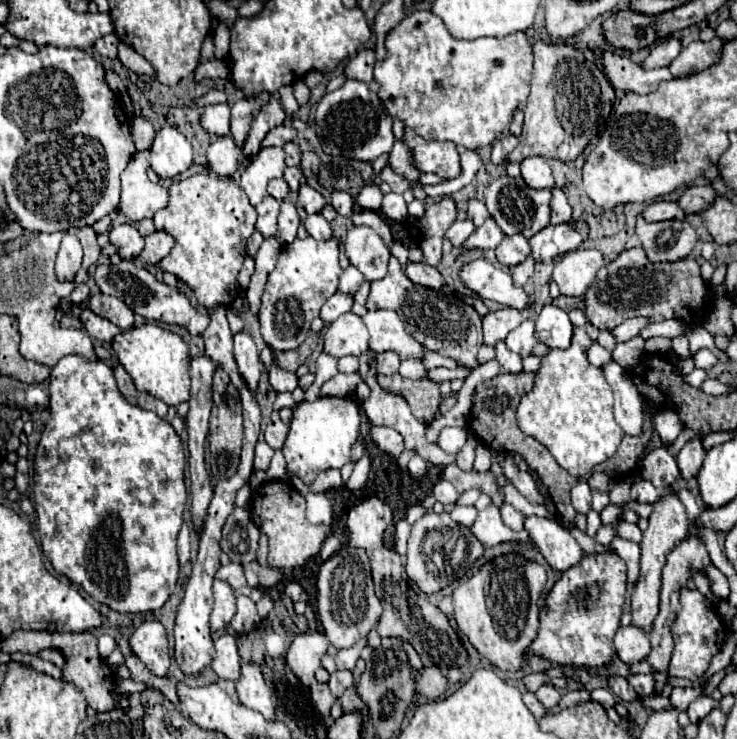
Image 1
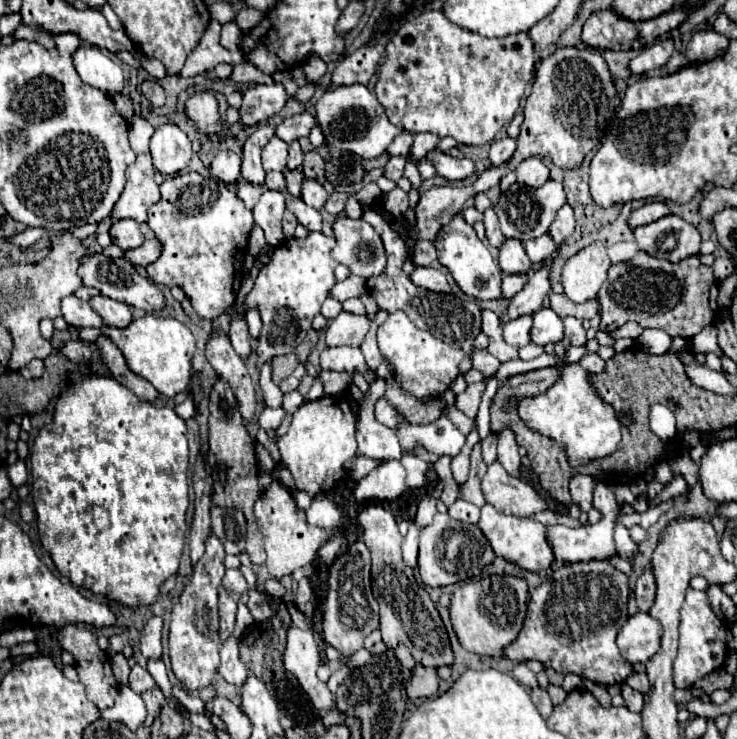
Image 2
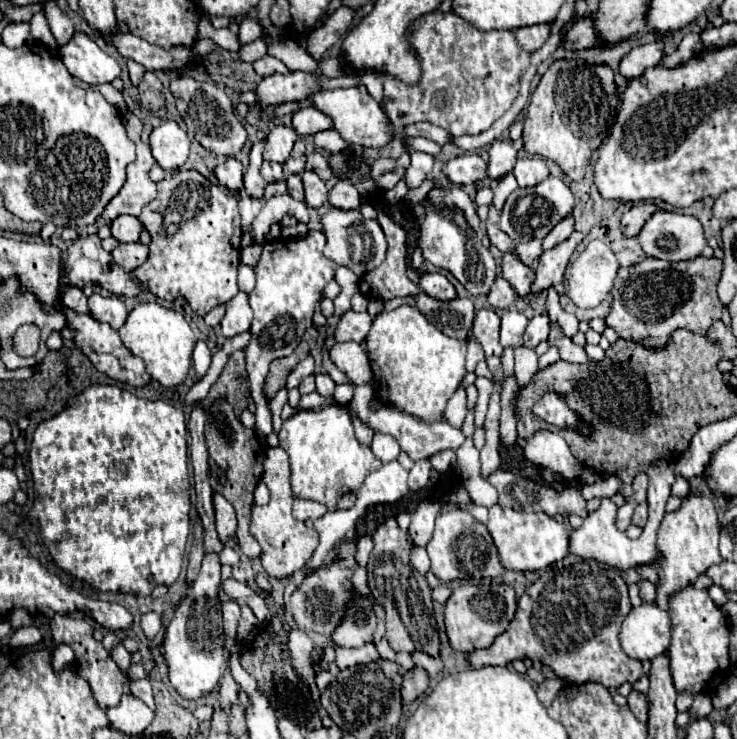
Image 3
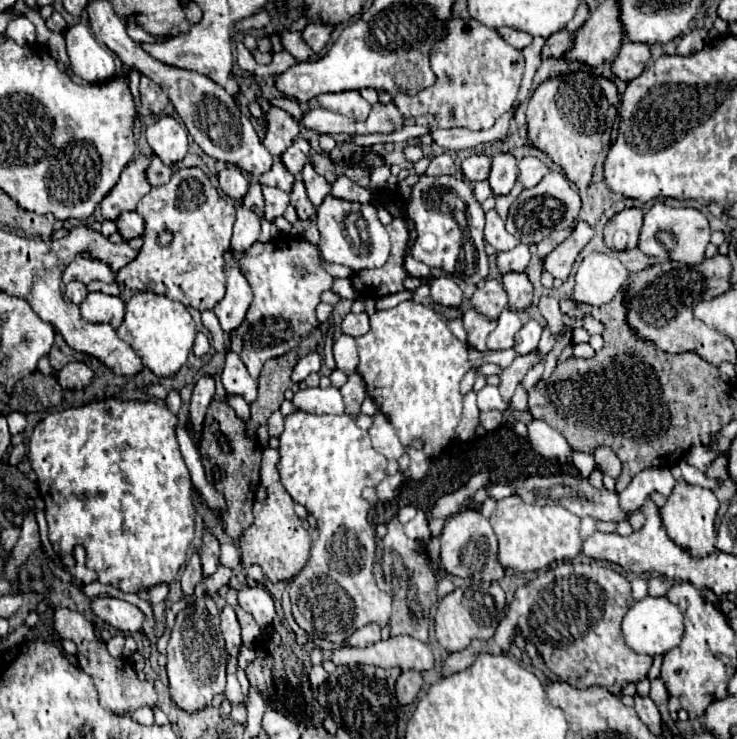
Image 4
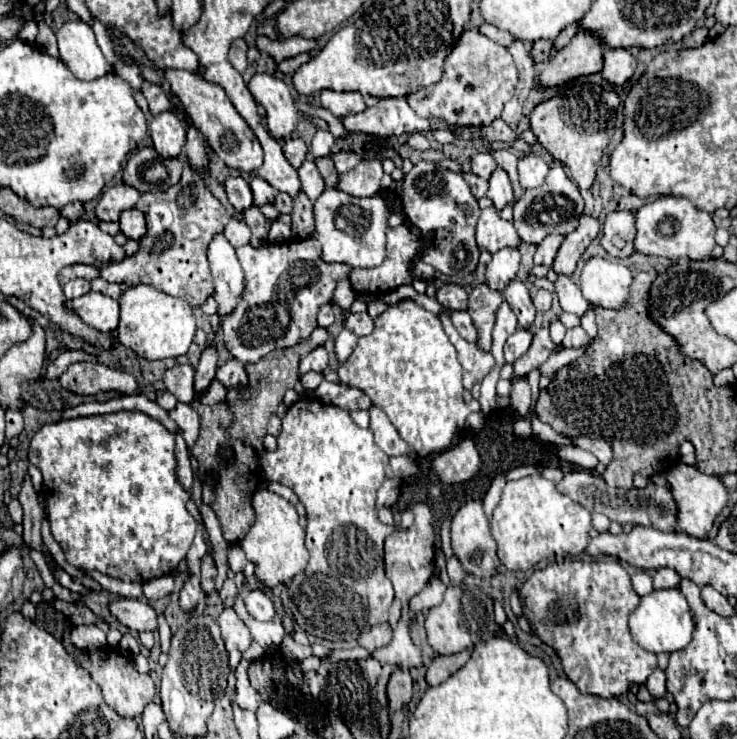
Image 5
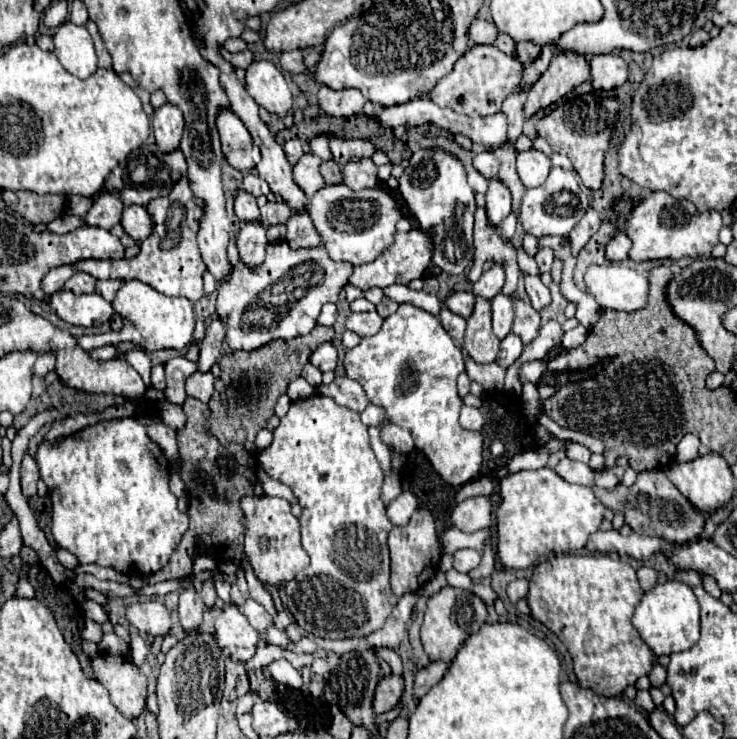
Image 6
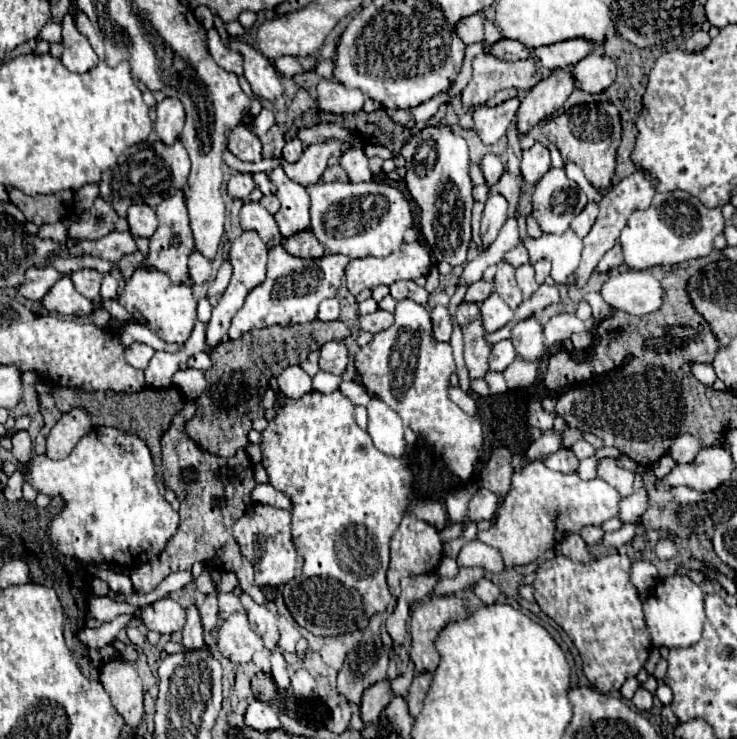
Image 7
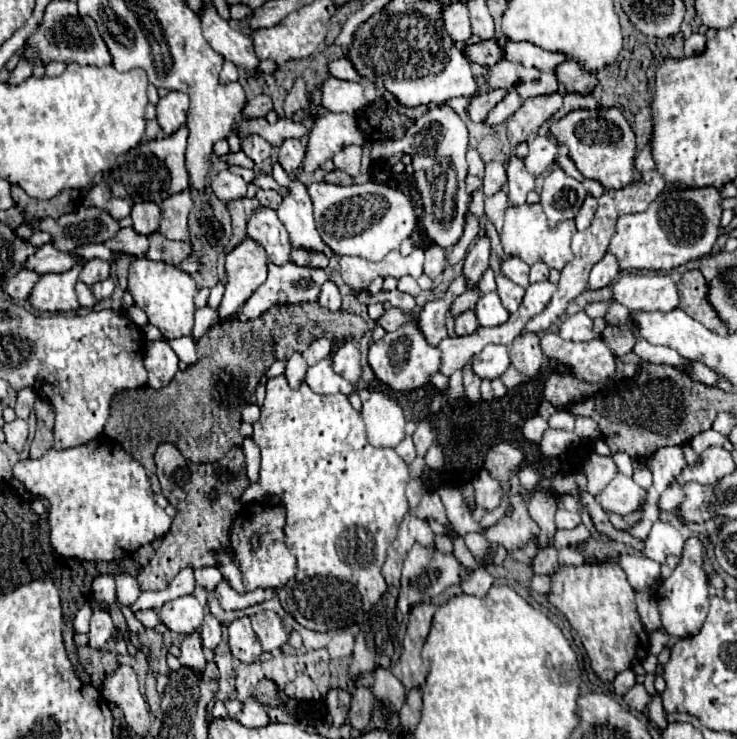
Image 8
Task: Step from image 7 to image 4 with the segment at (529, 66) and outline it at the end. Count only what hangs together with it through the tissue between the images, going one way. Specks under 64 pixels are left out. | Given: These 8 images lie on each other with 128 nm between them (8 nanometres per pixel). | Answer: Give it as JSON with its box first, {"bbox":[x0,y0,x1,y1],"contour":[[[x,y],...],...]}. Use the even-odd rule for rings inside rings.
{"bbox":[394,18,524,130],"contour":[[[450,18],[446,22],[444,36],[432,44],[430,64],[436,74],[434,86],[418,92],[418,96],[408,96],[402,92],[394,96],[394,106],[400,110],[404,126],[422,124],[422,126],[438,126],[438,128],[468,128],[468,130],[492,128],[494,122],[512,108],[524,74],[522,52],[510,46],[494,28],[488,28],[474,18],[470,20]]]}

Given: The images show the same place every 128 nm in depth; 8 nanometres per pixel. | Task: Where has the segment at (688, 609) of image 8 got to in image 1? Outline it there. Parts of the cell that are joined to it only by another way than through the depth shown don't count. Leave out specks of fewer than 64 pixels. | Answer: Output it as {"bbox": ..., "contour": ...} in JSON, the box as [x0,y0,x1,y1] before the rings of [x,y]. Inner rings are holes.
{"bbox":[614,628,650,664],"contour":[[[618,628],[614,636],[614,648],[624,664],[636,664],[650,654],[650,640],[640,628]]]}

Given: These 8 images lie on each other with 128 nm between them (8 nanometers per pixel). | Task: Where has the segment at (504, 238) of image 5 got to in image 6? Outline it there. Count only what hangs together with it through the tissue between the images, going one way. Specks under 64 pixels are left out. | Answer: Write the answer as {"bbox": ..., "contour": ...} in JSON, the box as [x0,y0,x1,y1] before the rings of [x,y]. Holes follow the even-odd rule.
{"bbox":[468,208,518,296],"contour":[[[476,208],[476,224],[474,224],[474,248],[476,248],[476,258],[468,273],[468,280],[474,284],[482,275],[482,266],[486,260],[498,262],[506,270],[506,284],[504,284],[504,294],[512,296],[518,284],[518,262],[516,262],[516,248],[512,242],[506,242],[502,238],[502,232],[498,226],[492,226],[486,210]]]}

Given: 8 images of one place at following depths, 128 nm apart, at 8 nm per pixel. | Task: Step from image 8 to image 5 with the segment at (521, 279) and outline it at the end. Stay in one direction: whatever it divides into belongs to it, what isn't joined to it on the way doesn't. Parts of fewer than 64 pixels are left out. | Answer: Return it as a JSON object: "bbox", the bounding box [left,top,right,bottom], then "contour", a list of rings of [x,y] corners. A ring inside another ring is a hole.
{"bbox":[534,290,552,310],"contour":[[[538,290],[538,294],[534,296],[536,310],[550,310],[550,304],[552,304],[552,294],[546,290]]]}

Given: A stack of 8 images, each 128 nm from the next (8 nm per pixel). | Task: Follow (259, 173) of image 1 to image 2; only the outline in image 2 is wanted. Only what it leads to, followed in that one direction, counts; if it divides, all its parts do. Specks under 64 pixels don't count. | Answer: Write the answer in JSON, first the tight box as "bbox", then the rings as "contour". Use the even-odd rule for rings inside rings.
{"bbox":[236,136,288,208],"contour":[[[276,136],[270,138],[270,142],[264,146],[262,150],[262,162],[264,162],[264,170],[278,170],[282,172],[286,168],[286,160],[288,160],[288,144],[278,140]],[[240,180],[238,190],[236,190],[238,198],[246,204],[246,208],[252,208],[264,192],[266,192],[266,188],[262,184],[252,184],[252,182],[246,182],[246,180]]]}

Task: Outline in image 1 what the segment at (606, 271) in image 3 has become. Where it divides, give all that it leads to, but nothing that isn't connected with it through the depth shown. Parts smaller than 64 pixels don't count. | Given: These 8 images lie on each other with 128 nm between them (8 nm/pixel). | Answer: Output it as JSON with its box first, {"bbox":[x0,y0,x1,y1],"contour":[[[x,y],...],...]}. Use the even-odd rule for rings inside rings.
{"bbox":[552,248,604,296],"contour":[[[578,248],[564,254],[554,266],[552,280],[558,284],[564,296],[582,296],[594,282],[596,272],[604,266],[604,256],[598,250]]]}

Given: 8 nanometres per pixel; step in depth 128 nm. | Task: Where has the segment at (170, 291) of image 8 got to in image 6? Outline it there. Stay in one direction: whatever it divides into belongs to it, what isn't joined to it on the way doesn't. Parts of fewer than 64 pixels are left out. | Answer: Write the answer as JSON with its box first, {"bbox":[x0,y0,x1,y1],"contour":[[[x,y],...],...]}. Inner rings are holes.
{"bbox":[78,280,196,352],"contour":[[[130,280],[130,282],[124,282],[124,286],[118,290],[112,306],[122,316],[122,322],[124,322],[122,330],[120,332],[111,331],[105,335],[82,336],[82,338],[78,338],[78,346],[82,350],[92,350],[98,346],[118,344],[118,342],[130,342],[136,348],[142,348],[146,352],[168,350],[168,348],[184,350],[192,342],[196,320],[194,320],[192,302],[186,298],[170,298],[170,296],[156,292],[154,288],[150,288],[148,284],[144,284],[140,280]]]}

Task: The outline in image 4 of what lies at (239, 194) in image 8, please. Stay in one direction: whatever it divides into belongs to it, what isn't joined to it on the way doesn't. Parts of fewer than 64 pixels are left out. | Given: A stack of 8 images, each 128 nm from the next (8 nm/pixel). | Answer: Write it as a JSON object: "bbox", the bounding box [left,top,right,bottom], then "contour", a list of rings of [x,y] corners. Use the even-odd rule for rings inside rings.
{"bbox":[264,188,290,222],"contour":[[[264,188],[264,220],[274,222],[278,216],[282,216],[290,204],[290,198],[286,192],[278,190],[278,188]]]}

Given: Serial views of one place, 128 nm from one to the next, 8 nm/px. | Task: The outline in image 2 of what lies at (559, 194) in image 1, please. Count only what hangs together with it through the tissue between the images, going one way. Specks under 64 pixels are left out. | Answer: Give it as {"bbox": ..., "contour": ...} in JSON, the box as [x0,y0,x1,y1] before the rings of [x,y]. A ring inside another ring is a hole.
{"bbox":[550,204,574,242],"contour":[[[564,204],[556,212],[556,218],[550,226],[550,236],[554,236],[554,240],[558,240],[558,242],[566,242],[566,240],[570,240],[572,232],[574,232],[574,212],[572,212],[570,204]]]}

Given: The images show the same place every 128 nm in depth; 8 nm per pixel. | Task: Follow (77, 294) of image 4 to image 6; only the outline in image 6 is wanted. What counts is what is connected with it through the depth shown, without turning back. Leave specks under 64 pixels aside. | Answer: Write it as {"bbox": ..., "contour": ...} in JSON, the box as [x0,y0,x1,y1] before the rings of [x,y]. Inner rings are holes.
{"bbox":[64,272,96,294],"contour":[[[76,272],[66,284],[64,290],[70,290],[74,294],[90,294],[96,290],[96,278],[92,278],[86,272]]]}

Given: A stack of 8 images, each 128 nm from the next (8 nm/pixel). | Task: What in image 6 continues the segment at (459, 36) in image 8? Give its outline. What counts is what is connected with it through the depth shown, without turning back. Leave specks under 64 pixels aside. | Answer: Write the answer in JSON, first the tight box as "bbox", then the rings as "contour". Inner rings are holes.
{"bbox":[468,20,498,44],"contour":[[[474,20],[468,36],[472,44],[494,44],[498,36],[498,28],[486,20]]]}

